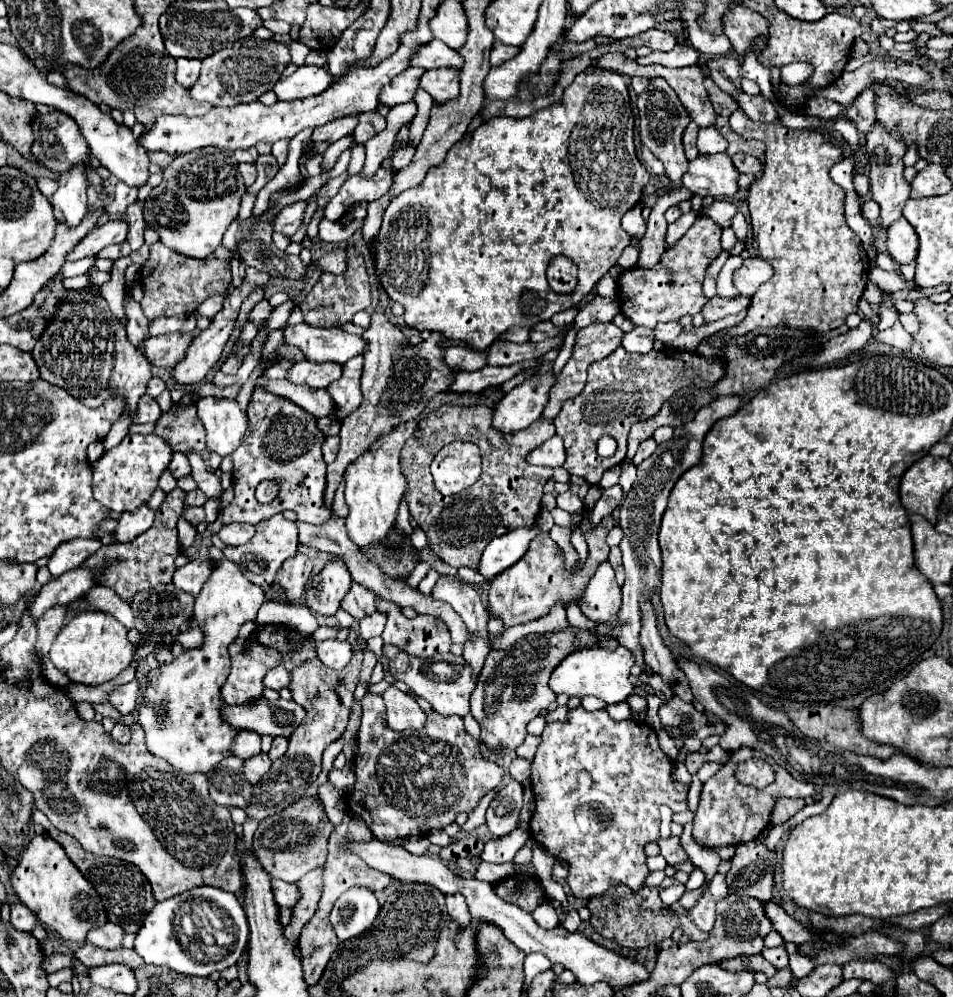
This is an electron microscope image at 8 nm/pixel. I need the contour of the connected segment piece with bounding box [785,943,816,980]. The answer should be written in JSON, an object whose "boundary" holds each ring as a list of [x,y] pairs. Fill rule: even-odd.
{"boundary":[[[794,943],[785,944],[785,948],[789,954],[789,965],[793,976],[799,980],[810,974],[816,965],[810,960],[809,957],[797,955],[797,947],[798,946]]]}

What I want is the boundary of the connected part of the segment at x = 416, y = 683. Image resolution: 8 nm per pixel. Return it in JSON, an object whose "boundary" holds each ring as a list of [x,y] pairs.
{"boundary":[[[400,652],[396,658],[388,662],[388,672],[394,680],[402,680],[416,696],[428,700],[432,708],[444,716],[458,714],[466,716],[470,712],[470,694],[476,682],[470,678],[470,666],[462,656],[454,656],[452,652],[440,654],[438,658],[418,658],[406,652]]]}

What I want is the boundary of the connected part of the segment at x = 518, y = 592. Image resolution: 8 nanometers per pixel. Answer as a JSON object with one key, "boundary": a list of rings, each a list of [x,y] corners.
{"boundary":[[[584,510],[584,520],[582,520],[582,532],[584,532],[588,548],[590,548],[584,568],[578,574],[566,572],[564,570],[564,554],[560,552],[556,542],[548,534],[536,536],[534,542],[530,542],[530,548],[526,550],[522,560],[516,562],[514,566],[510,566],[510,570],[506,570],[506,574],[498,574],[498,578],[494,578],[494,582],[490,582],[490,594],[488,594],[490,616],[500,618],[504,622],[504,626],[510,628],[510,626],[524,624],[524,622],[530,622],[534,618],[548,614],[552,604],[558,600],[562,600],[564,604],[568,604],[570,600],[576,600],[576,602],[580,600],[582,588],[586,586],[586,578],[590,578],[590,574],[594,574],[594,566],[608,560],[610,546],[606,544],[606,536],[614,526],[612,518],[606,518],[606,522],[602,522],[602,526],[598,526],[598,530],[586,530],[586,514],[590,514],[590,510]]]}

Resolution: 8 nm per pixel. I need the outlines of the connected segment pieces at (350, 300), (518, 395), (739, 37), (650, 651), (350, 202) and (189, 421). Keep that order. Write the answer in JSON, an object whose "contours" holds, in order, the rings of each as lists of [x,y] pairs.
{"contours":[[[[346,248],[346,274],[322,274],[314,284],[310,294],[302,300],[300,308],[306,324],[314,326],[342,326],[352,320],[358,310],[366,310],[370,306],[370,284],[366,274],[366,264],[362,254],[354,248]]],[[[534,374],[530,380],[516,386],[494,406],[492,426],[500,434],[514,434],[528,428],[540,418],[548,402],[548,390],[554,382],[554,374]]],[[[732,4],[722,16],[722,30],[730,38],[734,50],[744,56],[754,36],[768,34],[768,22],[758,12],[742,4]]],[[[644,602],[642,606],[642,632],[640,632],[640,644],[644,646],[644,660],[646,664],[660,674],[668,684],[674,680],[676,686],[672,688],[674,694],[678,694],[680,698],[686,698],[686,702],[694,700],[690,682],[686,678],[686,674],[678,668],[678,664],[672,660],[670,650],[664,646],[658,630],[656,630],[656,616],[654,616],[654,608],[650,602]]],[[[382,166],[370,178],[366,178],[364,174],[350,176],[342,184],[338,194],[326,204],[326,214],[324,216],[330,222],[338,222],[344,216],[344,212],[348,212],[354,204],[378,200],[380,196],[384,196],[390,190],[394,176],[396,176],[394,170],[386,170]]],[[[172,404],[168,412],[162,412],[154,432],[160,438],[166,438],[166,442],[170,442],[174,452],[202,454],[206,450],[206,430],[198,422],[196,404],[188,406]]]]}

